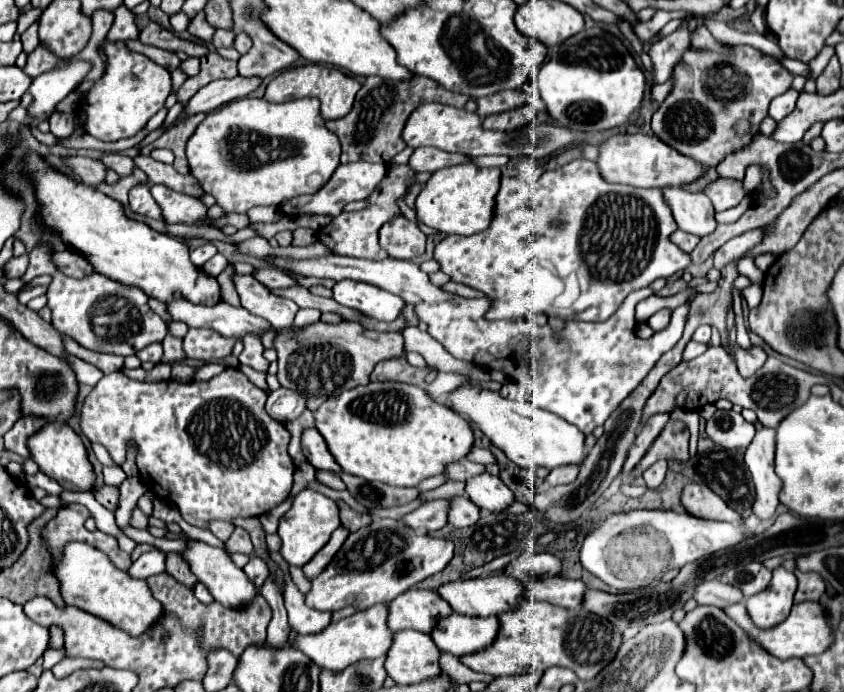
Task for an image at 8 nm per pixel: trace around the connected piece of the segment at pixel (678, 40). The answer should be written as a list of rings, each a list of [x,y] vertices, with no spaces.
[[[682,21],[678,31],[652,45],[648,53],[654,63],[654,83],[664,83],[672,77],[674,67],[682,61],[686,49],[690,49],[690,35],[692,31],[688,29],[688,21]]]

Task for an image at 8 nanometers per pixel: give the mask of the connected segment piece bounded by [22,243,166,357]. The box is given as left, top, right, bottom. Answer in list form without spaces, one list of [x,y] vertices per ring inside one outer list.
[[[38,243],[34,251],[30,251],[30,265],[28,271],[22,275],[22,281],[30,281],[34,275],[52,275],[52,283],[48,285],[46,297],[48,307],[52,311],[52,325],[56,331],[72,335],[72,339],[76,339],[86,349],[116,353],[124,357],[134,355],[146,345],[164,339],[166,325],[150,309],[144,291],[116,283],[102,275],[92,275],[76,281],[72,277],[66,277],[48,255],[50,243]]]

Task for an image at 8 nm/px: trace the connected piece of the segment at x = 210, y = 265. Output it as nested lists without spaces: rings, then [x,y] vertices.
[[[218,253],[218,255],[214,255],[210,261],[206,261],[202,269],[204,269],[208,275],[214,275],[214,277],[218,277],[218,275],[220,275],[220,271],[224,271],[226,263],[228,263],[228,261],[226,261],[226,257],[222,257],[222,255]]]

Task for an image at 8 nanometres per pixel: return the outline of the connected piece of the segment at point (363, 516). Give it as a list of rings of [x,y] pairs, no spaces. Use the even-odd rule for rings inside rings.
[[[338,501],[338,509],[340,509],[340,521],[342,521],[342,525],[344,525],[350,533],[358,531],[360,527],[370,525],[370,521],[372,521],[368,513],[356,513],[356,511],[352,511],[344,501]]]

